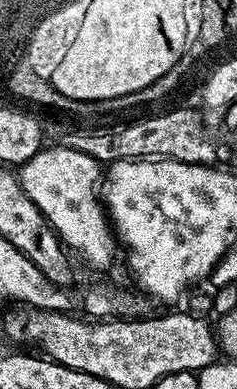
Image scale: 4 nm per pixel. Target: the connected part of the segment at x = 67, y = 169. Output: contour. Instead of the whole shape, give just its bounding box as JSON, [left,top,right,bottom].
[20,147,116,267]

